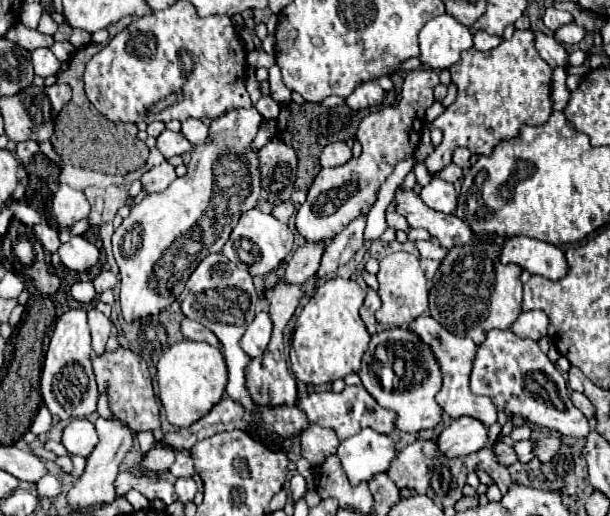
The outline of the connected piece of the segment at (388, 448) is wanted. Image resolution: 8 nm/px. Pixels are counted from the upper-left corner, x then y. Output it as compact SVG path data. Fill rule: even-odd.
M369 427L353 437L343 439L337 449L337 457L341 459L341 465L353 487L363 481L369 483L375 475L389 471L391 459L395 459L395 455L397 451L393 439Z

